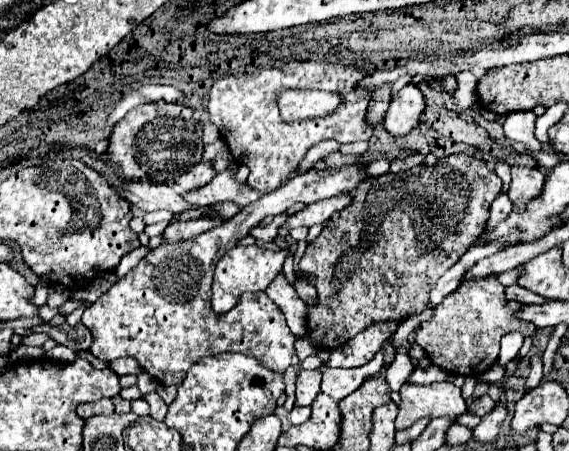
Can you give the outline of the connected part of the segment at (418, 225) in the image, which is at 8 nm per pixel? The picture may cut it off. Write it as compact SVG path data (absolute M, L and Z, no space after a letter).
M457 153L457 155L449 155L449 157L443 157L439 161L435 161L433 165L417 165L409 171L403 171L403 173L387 173L387 175L381 175L381 177L369 177L365 179L355 191L353 191L353 201L349 207L345 207L343 211L337 211L333 213L333 217L325 223L325 229L319 233L317 239L313 239L307 249L305 249L305 255L301 257L301 271L303 273L309 273L309 275L315 275L315 289L319 293L317 297L317 303L315 305L307 305L307 337L311 339L311 343L317 347L317 349L325 349L325 351L331 351L335 347L341 347L345 345L351 337L355 337L359 331L363 331L365 327L369 325L375 325L375 323L391 323L391 321L403 321L407 317L411 317L413 313L421 313L427 303L429 303L429 293L431 289L435 287L437 279L449 269L453 267L459 257L471 249L475 243L477 243L477 235L483 233L485 229L485 223L489 221L489 207L493 203L493 199L497 197L501 189L501 179L495 175L495 171L487 169L485 161L473 157L473 155L467 155L467 153Z

